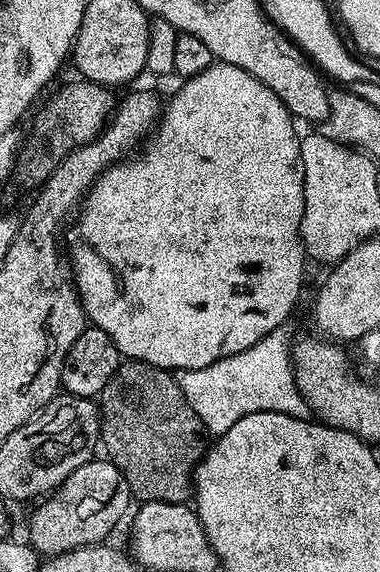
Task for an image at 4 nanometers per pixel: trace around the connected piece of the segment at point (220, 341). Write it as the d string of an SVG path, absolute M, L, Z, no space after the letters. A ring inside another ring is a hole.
M214 62L203 74L193 76L180 85L182 88L174 94L164 105L161 119L158 121L155 133L150 137L145 156L131 162L132 160L122 161L120 164L113 165L104 172L103 175L89 188L89 193L83 202L83 211L80 213L79 224L75 230L69 234L69 244L67 240L67 256L71 261L71 271L78 289L81 306L85 310L88 323L92 327L103 330L115 342L115 346L120 350L122 357L129 360L140 360L153 367L168 370L199 370L203 366L211 366L219 358L227 358L231 354L239 354L239 350L247 350L247 346L255 346L267 334L271 334L276 328L282 327L285 319L293 312L293 307L297 304L297 299L301 296L301 279L305 276L305 264L307 265L307 253L304 244L301 243L301 219L305 209L305 191L303 190L303 166L301 165L301 141L299 132L293 129L295 125L294 117L289 115L289 111L283 106L283 102L259 78L247 74L247 70L239 70L239 66Z

